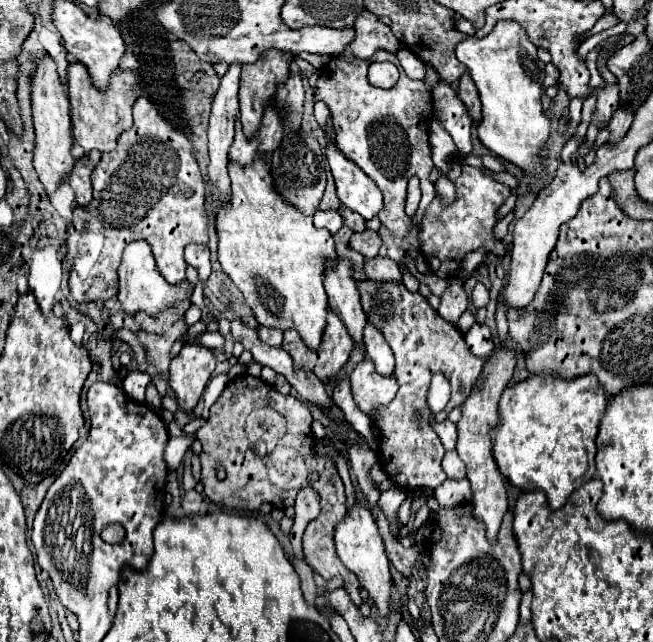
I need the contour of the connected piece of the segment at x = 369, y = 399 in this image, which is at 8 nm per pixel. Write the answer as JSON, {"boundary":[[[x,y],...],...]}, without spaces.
{"boundary":[[[364,358],[352,372],[350,376],[352,382],[352,394],[356,404],[360,406],[362,412],[366,412],[368,416],[376,416],[376,408],[379,405],[388,405],[390,400],[394,398],[398,386],[396,386],[396,378],[394,376],[380,376],[374,370],[372,360]]]}

